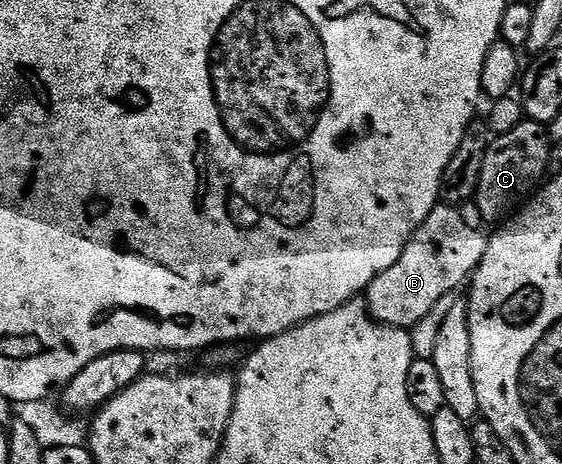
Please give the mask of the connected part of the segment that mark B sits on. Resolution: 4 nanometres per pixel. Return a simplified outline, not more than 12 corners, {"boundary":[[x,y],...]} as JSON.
{"boundary":[[438,203],[368,284],[375,321],[411,330],[488,246],[475,204]]}

